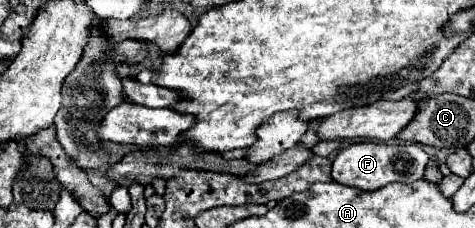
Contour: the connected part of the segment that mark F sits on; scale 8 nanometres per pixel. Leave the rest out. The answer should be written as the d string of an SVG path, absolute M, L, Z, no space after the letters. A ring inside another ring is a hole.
M352 143L338 151L332 163L332 179L358 187L362 191L376 191L388 183L414 183L422 179L428 155L420 145L386 145L386 143Z

